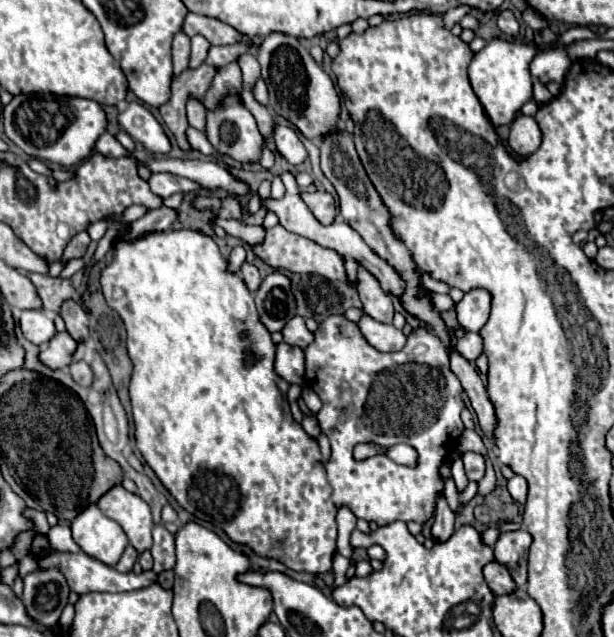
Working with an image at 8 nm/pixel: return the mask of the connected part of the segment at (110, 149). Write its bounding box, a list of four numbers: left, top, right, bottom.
[95,132,129,158]

